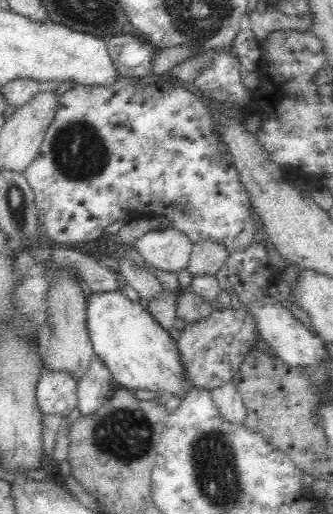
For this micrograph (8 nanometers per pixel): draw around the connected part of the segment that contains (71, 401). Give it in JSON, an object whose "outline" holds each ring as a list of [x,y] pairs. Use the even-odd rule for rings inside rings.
{"outline":[[[43,370],[35,385],[35,399],[41,413],[66,418],[77,408],[77,384],[67,373]]]}

